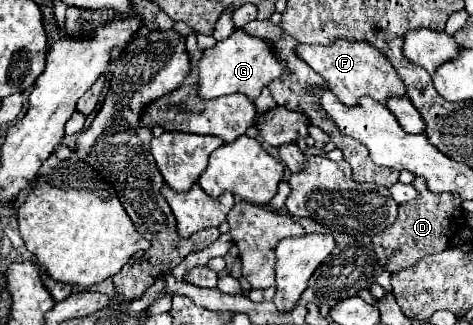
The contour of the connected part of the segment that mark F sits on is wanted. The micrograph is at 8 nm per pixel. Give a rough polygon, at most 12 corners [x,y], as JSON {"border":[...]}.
{"border":[[366,42],[298,44],[346,106],[386,102],[406,86]]}

